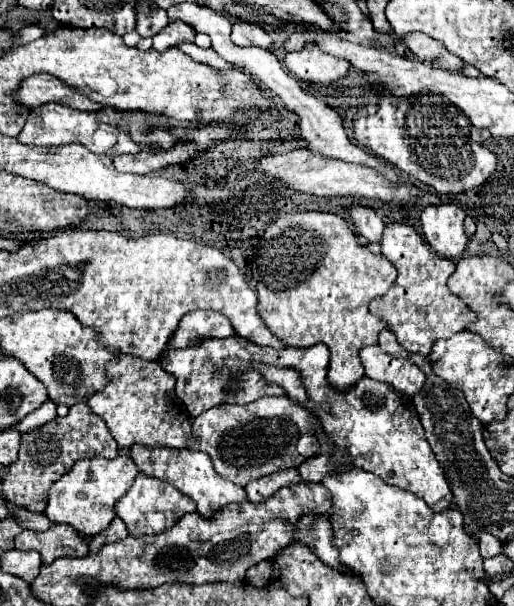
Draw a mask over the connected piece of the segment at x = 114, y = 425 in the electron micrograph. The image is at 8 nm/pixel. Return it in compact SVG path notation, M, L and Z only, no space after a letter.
M123 354L123 356L119 356L119 358L113 358L111 362L107 362L107 386L101 390L101 392L97 392L97 394L93 394L91 398L89 398L89 406L91 406L91 410L95 412L95 414L99 414L105 422L107 422L107 428L109 428L109 432L113 434L113 438L115 438L115 442L123 448L123 446L131 446L131 444L147 444L147 446L169 446L169 448L187 448L189 446L189 440L191 440L191 422L193 422L193 418L187 414L187 410L183 410L183 402L179 402L179 398L177 398L177 394L175 394L175 378L171 376L171 374L167 374L161 366L159 366L159 362L143 362L143 358L131 358L131 354Z

